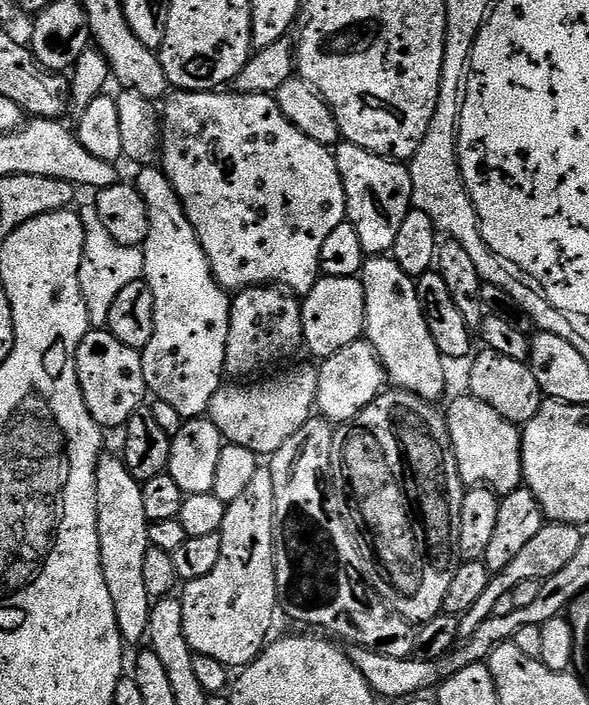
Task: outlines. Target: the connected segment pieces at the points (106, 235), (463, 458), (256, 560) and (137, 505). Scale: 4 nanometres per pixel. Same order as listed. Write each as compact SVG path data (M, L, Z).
M94 206L79 209L78 215L84 227L84 257L80 263L80 285L88 310L88 323L93 329L100 330L108 323L108 315L114 306L114 298L130 286L130 282L144 275L144 254L140 248L122 246L114 242L110 230L102 222Z
M463 395L446 408L452 453L456 455L462 482L465 486L488 485L497 494L513 492L521 487L524 478L521 429L477 396Z
M266 466L259 468L254 474L250 486L246 486L244 493L239 498L234 498L234 502L230 502L227 506L226 518L222 518L222 526L219 531L220 553L218 554L218 562L214 565L214 570L210 570L210 574L205 574L202 578L187 581L183 585L184 596L181 595L179 601L182 606L182 630L186 634L186 642L191 646L193 653L206 658L214 658L214 662L222 662L230 670L243 670L248 665L253 664L264 651L273 635L273 633L271 634L272 623L275 622L276 616L278 617L276 602L276 499L274 498L274 482L270 478L270 470Z
M110 452L101 455L96 471L96 501L103 577L113 599L120 636L130 646L145 641L152 617L152 597L143 577L143 563L151 548L150 522L146 518L141 490L141 483L130 474L128 465L119 455L112 456Z

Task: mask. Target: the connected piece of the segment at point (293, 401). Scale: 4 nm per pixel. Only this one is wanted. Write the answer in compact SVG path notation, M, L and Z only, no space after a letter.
M315 367L292 368L289 372L274 377L273 380L262 381L261 384L248 384L252 382L228 383L221 386L214 394L207 415L214 422L214 426L218 426L218 430L223 434L227 443L246 446L246 450L268 458L282 446L282 442L286 442L286 438L293 436L313 415L316 408L318 386L320 385L320 373Z

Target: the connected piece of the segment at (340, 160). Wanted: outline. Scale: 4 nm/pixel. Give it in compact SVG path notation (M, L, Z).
M347 142L337 144L334 155L344 183L346 220L347 223L356 225L365 257L391 253L398 232L408 212L413 209L414 176L409 165L398 160L389 160L387 156L379 156L362 146L354 146Z

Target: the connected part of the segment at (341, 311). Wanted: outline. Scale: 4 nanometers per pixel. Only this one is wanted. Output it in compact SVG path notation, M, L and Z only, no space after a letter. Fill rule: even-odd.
M321 275L302 300L304 344L314 355L327 358L338 354L350 342L361 339L366 332L366 294L364 283L355 276Z

